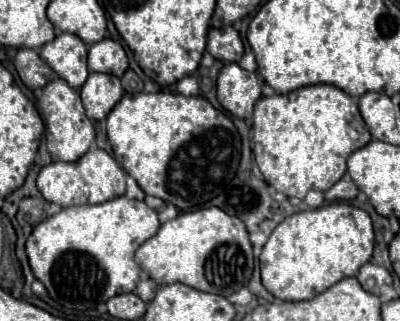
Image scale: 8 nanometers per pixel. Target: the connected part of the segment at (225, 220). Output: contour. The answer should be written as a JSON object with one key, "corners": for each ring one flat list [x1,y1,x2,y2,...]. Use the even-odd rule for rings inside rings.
{"corners":[[216,206,184,212,164,222,160,230,136,250,134,260,156,284,182,282,226,298,244,288,254,272,252,244,244,222]]}

